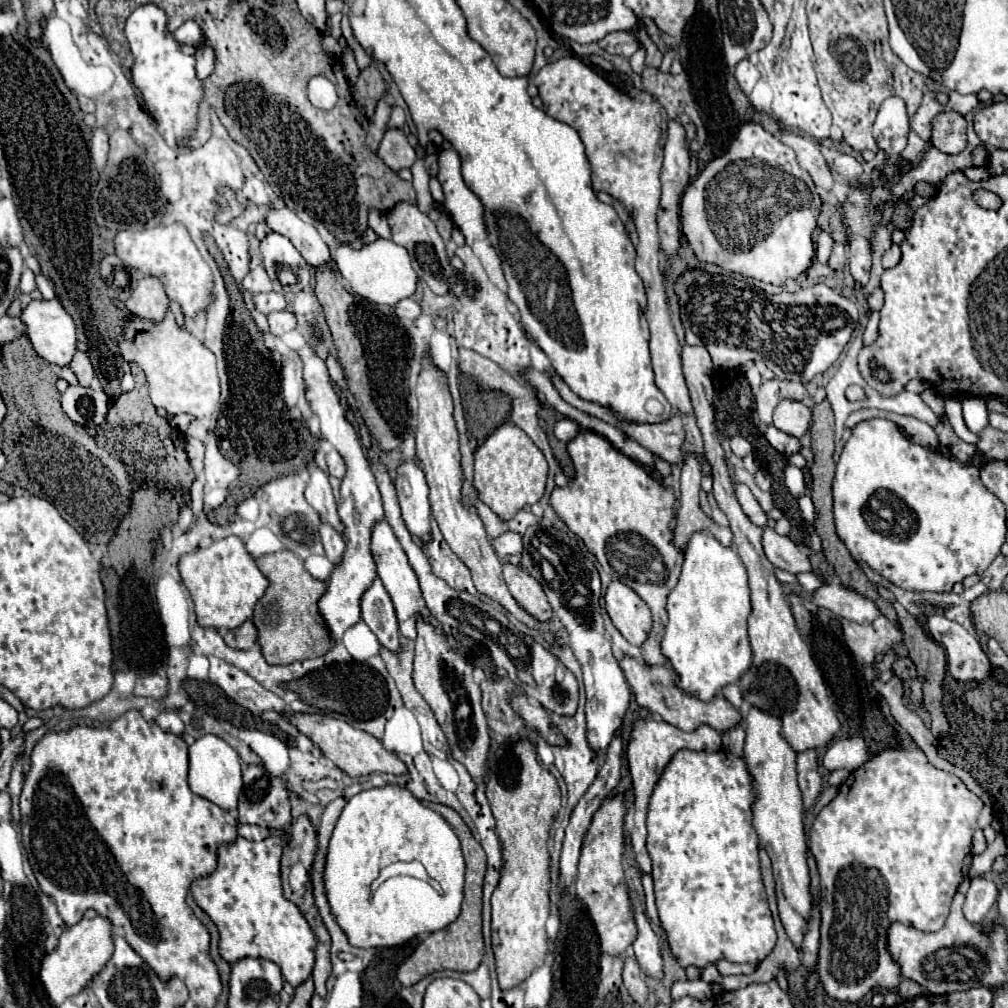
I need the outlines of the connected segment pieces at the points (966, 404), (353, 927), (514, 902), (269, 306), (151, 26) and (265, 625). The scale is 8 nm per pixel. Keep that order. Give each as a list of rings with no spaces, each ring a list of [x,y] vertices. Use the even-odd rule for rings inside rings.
[[[977,396],[963,398],[963,420],[973,434],[979,434],[989,424],[985,400]]]
[[[397,784],[363,790],[349,798],[333,830],[323,870],[331,914],[345,932],[349,944],[357,948],[399,946],[421,932],[443,930],[459,916],[463,878],[465,862],[453,828],[437,812],[423,806],[407,788]],[[397,860],[419,860],[427,874],[437,880],[439,888],[433,888],[421,878],[415,880],[407,876],[399,882],[401,888],[397,884],[395,910],[375,910],[371,899],[369,902],[369,886],[381,868]]]
[[[517,740],[507,742],[503,748],[497,750],[495,760],[491,762],[489,770],[489,782],[487,782],[487,800],[491,806],[491,812],[497,820],[495,834],[501,842],[503,852],[503,866],[501,866],[501,878],[499,884],[491,896],[491,946],[495,954],[495,970],[497,970],[497,982],[501,990],[511,990],[515,986],[521,986],[527,976],[535,968],[539,968],[545,962],[547,956],[547,934],[545,934],[545,922],[549,918],[549,852],[547,852],[547,838],[549,828],[555,820],[559,804],[559,786],[557,780],[545,770],[537,758],[535,758],[535,746],[529,740]]]
[[[279,292],[255,294],[253,302],[255,302],[255,308],[259,312],[263,312],[263,314],[271,314],[271,312],[277,312],[277,310],[283,310],[285,308],[285,298]]]
[[[145,4],[127,18],[124,34],[135,56],[135,64],[131,68],[133,84],[139,88],[147,112],[155,118],[165,142],[181,152],[187,152],[189,148],[181,148],[177,140],[189,136],[197,124],[195,114],[201,102],[201,80],[195,76],[195,56],[179,50],[179,44],[171,34],[167,34],[166,26],[165,12],[155,4]]]
[[[291,550],[259,556],[255,558],[255,562],[269,580],[267,592],[255,604],[253,612],[253,624],[259,634],[257,642],[267,664],[271,666],[293,664],[295,660],[325,654],[331,648],[331,640],[327,640],[327,632],[323,632],[323,618],[319,616],[317,610],[317,600],[323,594],[325,582],[319,582],[311,574],[307,574],[303,560],[295,556]]]

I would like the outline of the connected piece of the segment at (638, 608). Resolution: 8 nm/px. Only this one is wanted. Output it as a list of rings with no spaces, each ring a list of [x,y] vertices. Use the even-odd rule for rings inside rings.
[[[611,582],[605,592],[605,608],[613,626],[629,644],[641,646],[651,630],[651,612],[645,602],[625,584]]]

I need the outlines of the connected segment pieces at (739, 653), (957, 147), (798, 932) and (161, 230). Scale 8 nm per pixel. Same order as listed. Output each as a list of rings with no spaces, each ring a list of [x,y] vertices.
[[[695,532],[687,542],[683,572],[667,598],[669,622],[661,652],[677,674],[677,686],[703,702],[713,700],[727,684],[741,680],[751,666],[747,618],[751,598],[747,572],[733,548],[721,546],[713,536]]]
[[[941,112],[933,120],[931,142],[945,154],[958,154],[967,146],[967,122],[957,112]]]
[[[755,706],[749,708],[745,718],[745,762],[753,774],[757,800],[753,804],[753,826],[759,834],[761,846],[767,850],[773,862],[773,874],[777,884],[777,904],[779,916],[787,936],[793,946],[801,950],[803,938],[809,928],[809,918],[813,910],[811,898],[811,876],[807,866],[807,838],[803,828],[803,796],[797,786],[795,760],[797,752],[781,736],[781,718],[771,716]]]
[[[183,224],[157,226],[141,232],[117,232],[115,252],[127,266],[133,266],[149,276],[159,276],[165,284],[169,300],[177,300],[185,316],[195,316],[199,310],[205,310],[209,306],[213,276]]]

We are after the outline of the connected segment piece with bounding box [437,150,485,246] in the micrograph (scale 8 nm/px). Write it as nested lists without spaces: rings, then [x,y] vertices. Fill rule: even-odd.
[[[441,150],[439,152],[439,176],[437,180],[445,192],[445,210],[449,212],[451,220],[459,226],[465,234],[467,244],[471,246],[473,240],[485,238],[483,228],[483,206],[479,198],[465,186],[459,170],[459,154],[455,150]]]

